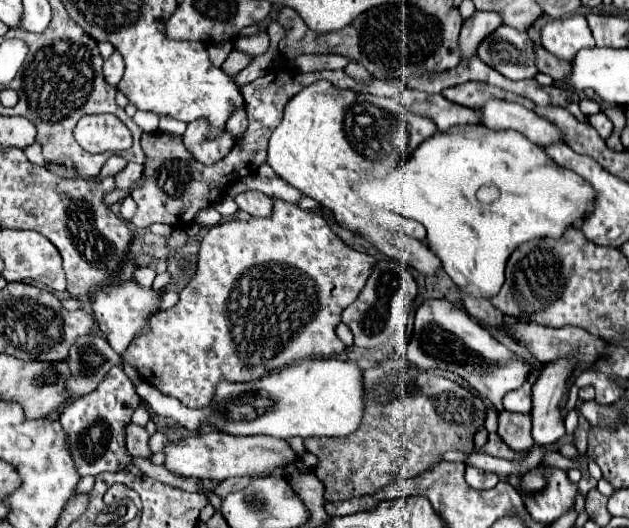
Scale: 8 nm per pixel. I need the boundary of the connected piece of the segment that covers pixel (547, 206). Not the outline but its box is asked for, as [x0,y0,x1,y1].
[355,125,595,299]

